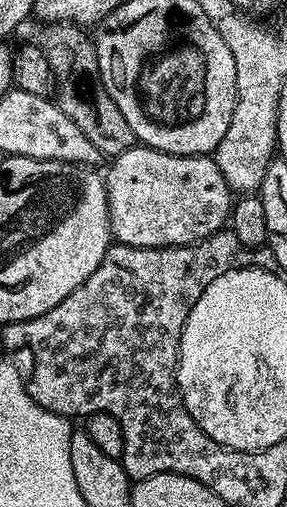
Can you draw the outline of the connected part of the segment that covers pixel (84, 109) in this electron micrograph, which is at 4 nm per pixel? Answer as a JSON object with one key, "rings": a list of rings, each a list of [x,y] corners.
{"rings":[[[58,23],[51,28],[52,43],[56,48],[47,52],[48,60],[56,78],[54,102],[86,133],[92,145],[99,149],[101,156],[115,157],[126,149],[137,146],[136,134],[126,125],[126,117],[118,110],[118,105],[106,93],[104,82],[100,79],[98,57],[91,38],[83,35],[81,28],[67,23]]]}

